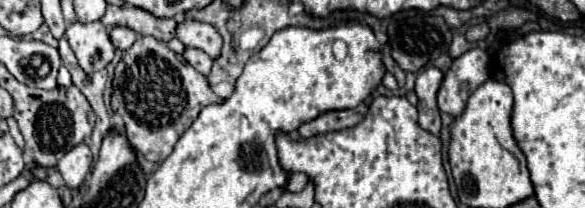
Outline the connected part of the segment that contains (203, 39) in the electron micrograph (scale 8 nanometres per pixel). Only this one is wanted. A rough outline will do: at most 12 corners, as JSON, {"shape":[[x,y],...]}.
{"shape":[[195,19],[177,23],[177,39],[219,57],[219,31]]}

